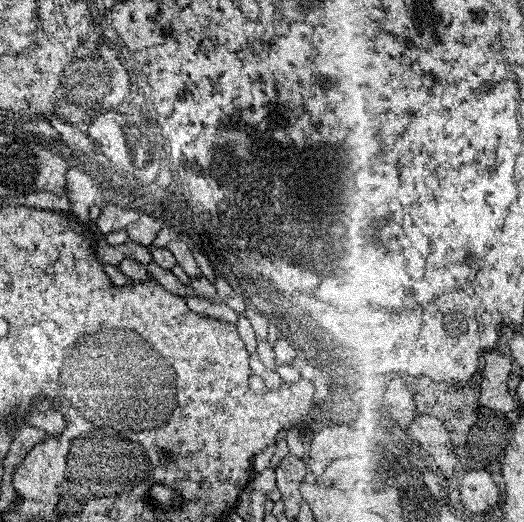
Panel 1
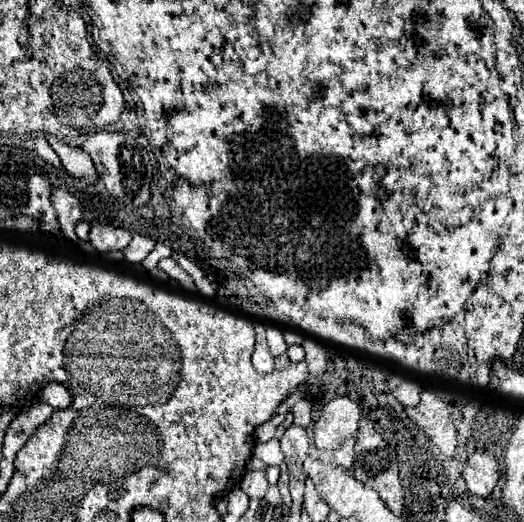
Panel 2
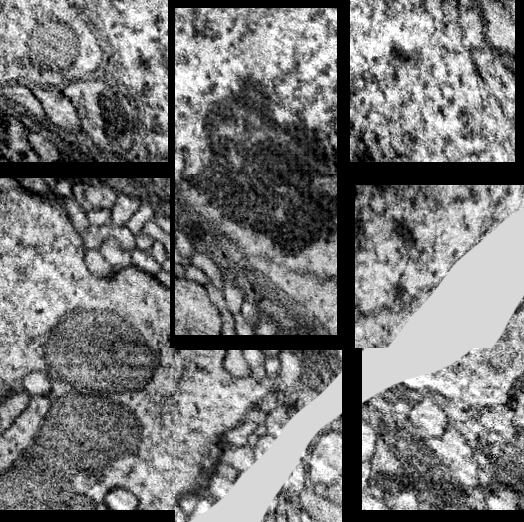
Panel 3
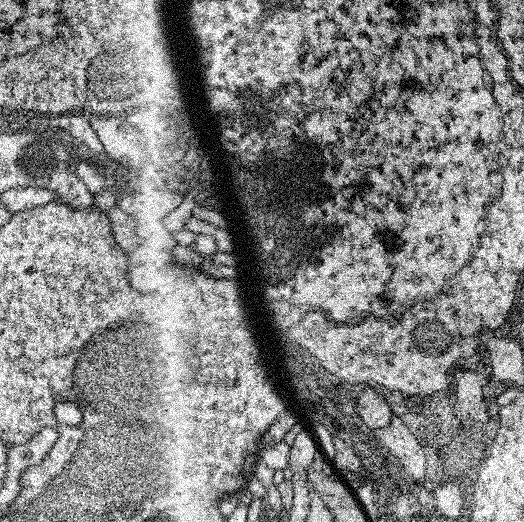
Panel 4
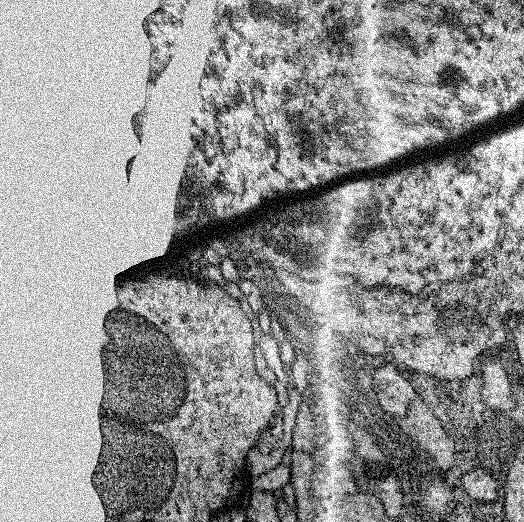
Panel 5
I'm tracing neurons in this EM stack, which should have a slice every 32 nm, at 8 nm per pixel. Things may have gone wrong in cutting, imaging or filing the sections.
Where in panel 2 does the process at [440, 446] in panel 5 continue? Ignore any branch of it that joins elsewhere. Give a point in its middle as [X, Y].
[431, 414]

